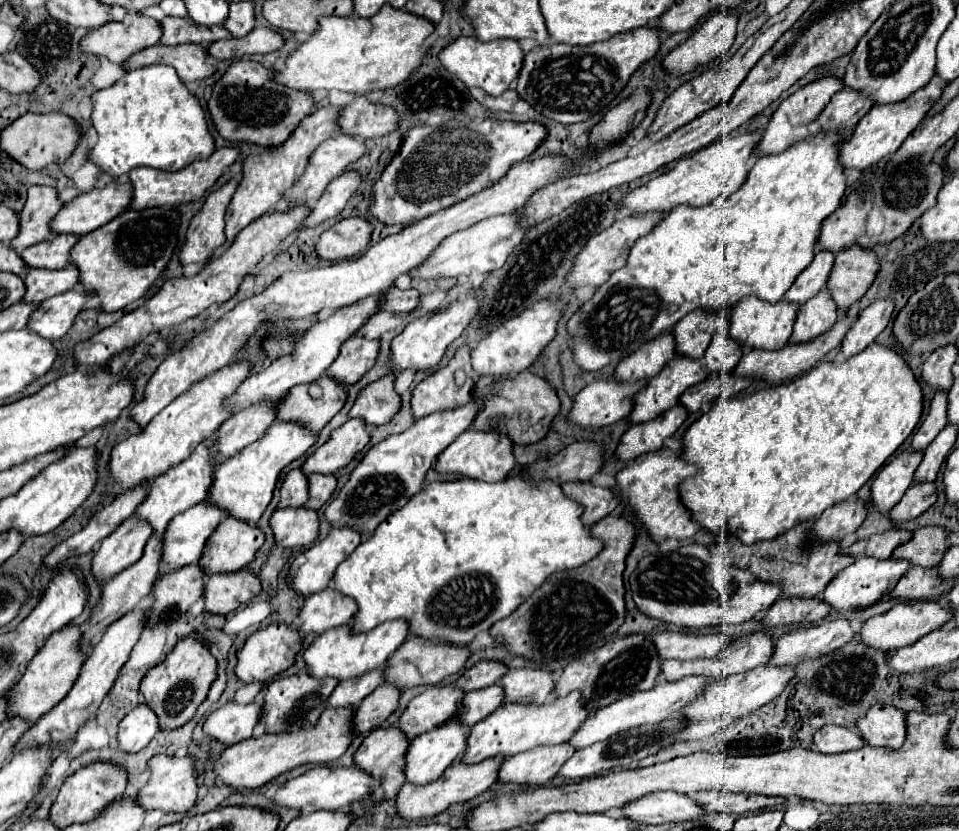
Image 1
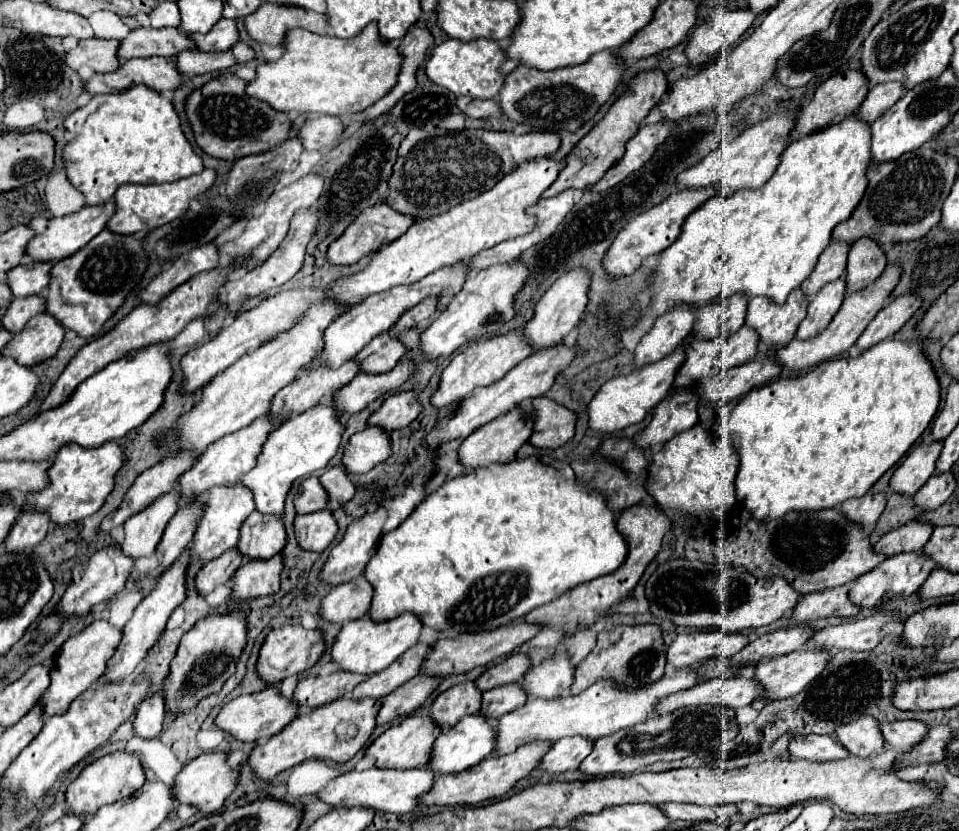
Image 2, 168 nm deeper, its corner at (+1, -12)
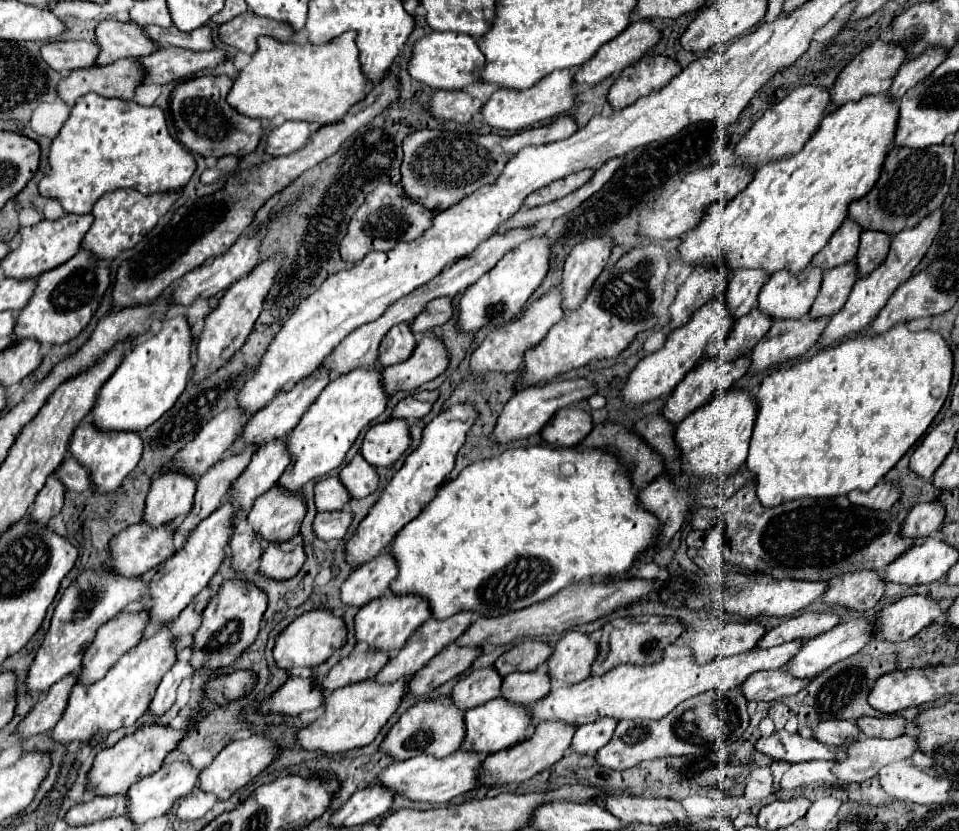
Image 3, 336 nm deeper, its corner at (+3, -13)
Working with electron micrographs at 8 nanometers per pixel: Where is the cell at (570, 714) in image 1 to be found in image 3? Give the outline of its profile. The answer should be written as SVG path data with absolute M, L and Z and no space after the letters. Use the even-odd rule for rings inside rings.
M786 642L782 646L774 646L770 650L750 650L744 654L728 656L728 658L714 658L706 664L696 664L694 658L662 658L658 666L616 666L598 678L586 678L574 686L562 686L550 690L548 696L538 700L530 706L532 714L532 728L540 722L562 722L570 726L592 724L602 718L614 720L630 720L630 718L644 718L644 720L658 720L672 712L680 702L698 696L708 690L730 690L742 684L752 672L758 670L778 670L782 668L796 652L802 642Z

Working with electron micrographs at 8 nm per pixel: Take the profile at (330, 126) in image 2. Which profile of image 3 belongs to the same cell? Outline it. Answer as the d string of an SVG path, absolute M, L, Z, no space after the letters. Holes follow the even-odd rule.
M288 120L282 126L274 128L268 136L268 146L266 152L270 156L286 156L292 154L300 148L306 146L310 140L310 124L308 122L298 122L298 120Z

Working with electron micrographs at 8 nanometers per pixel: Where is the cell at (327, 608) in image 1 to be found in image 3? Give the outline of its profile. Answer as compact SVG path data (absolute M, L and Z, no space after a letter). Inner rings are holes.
M386 548L384 554L354 570L340 586L342 604L362 608L368 602L382 598L382 594L388 592L388 584L396 578L396 574L398 570L394 566L394 558L390 554L390 548Z

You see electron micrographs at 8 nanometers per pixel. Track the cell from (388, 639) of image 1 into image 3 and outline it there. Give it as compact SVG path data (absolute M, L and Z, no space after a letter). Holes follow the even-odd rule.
M384 594L382 600L374 600L360 608L360 612L354 618L354 636L356 644L366 642L370 650L376 652L386 652L386 654L396 654L402 650L406 640L430 618L430 610L422 598L390 598L390 594Z

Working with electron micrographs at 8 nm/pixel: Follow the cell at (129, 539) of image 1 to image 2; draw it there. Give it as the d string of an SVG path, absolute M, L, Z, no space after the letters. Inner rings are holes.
M170 491L160 495L160 499L152 501L146 509L132 515L124 523L126 539L122 543L122 551L132 559L150 555L160 543L160 537L168 521L174 517L178 509L180 505L176 505L176 493Z

